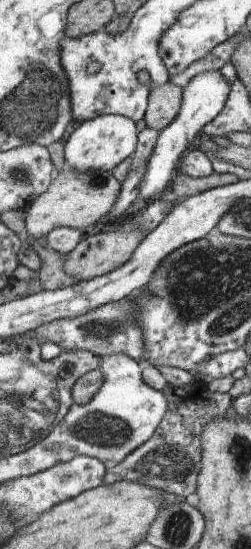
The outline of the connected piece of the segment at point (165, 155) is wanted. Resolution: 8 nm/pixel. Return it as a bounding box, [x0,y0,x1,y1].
[139,70,235,202]

